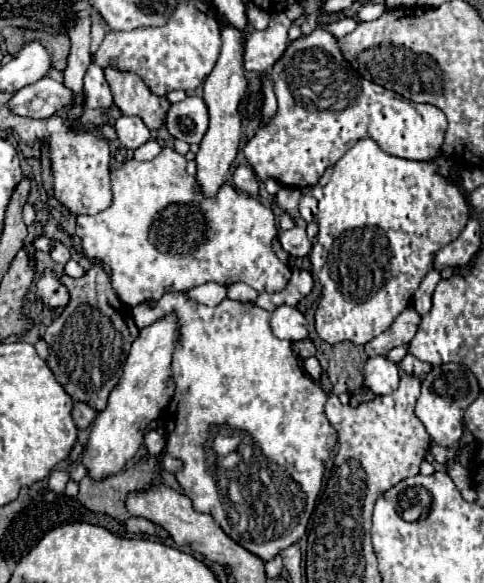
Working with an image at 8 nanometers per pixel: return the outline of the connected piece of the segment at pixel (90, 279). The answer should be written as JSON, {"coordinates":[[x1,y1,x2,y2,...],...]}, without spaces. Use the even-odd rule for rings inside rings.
{"coordinates":[[95,264,91,270,85,272,83,278,69,278,67,274,61,276,63,284,69,288,69,294,71,294,71,302,69,306,63,310,63,314,51,322,51,326,47,328,43,340,47,342,49,346,49,358,47,358,47,364,49,368,53,370,57,382,65,388,65,392,73,398,73,400,79,400,79,402,85,402,87,406,95,408,95,410,105,410,107,406,107,400,109,400,109,394,111,390,117,386,117,382,121,382,121,374,123,374,123,366,125,366,125,358,129,356,129,346,137,340,137,326,135,326,135,320,133,320,133,314,131,314,131,308,125,306,113,286,111,286,111,280,109,280,109,274,103,270,101,264]]}

